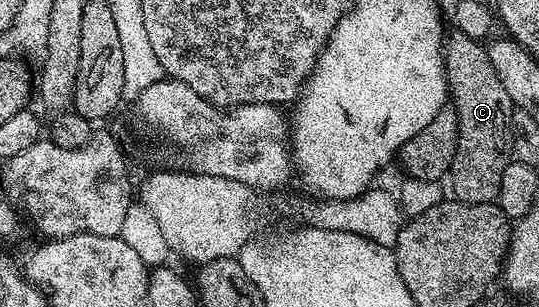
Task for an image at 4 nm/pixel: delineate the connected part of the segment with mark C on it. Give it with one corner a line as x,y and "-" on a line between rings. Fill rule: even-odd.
452,28
447,31
444,40
444,75
448,81
450,102
458,116
458,148
450,171
452,178
451,197
458,202
482,204
496,202
498,188
502,184
502,172
510,161
510,119
513,112
512,101
494,72
494,64
483,41
466,36
461,30

